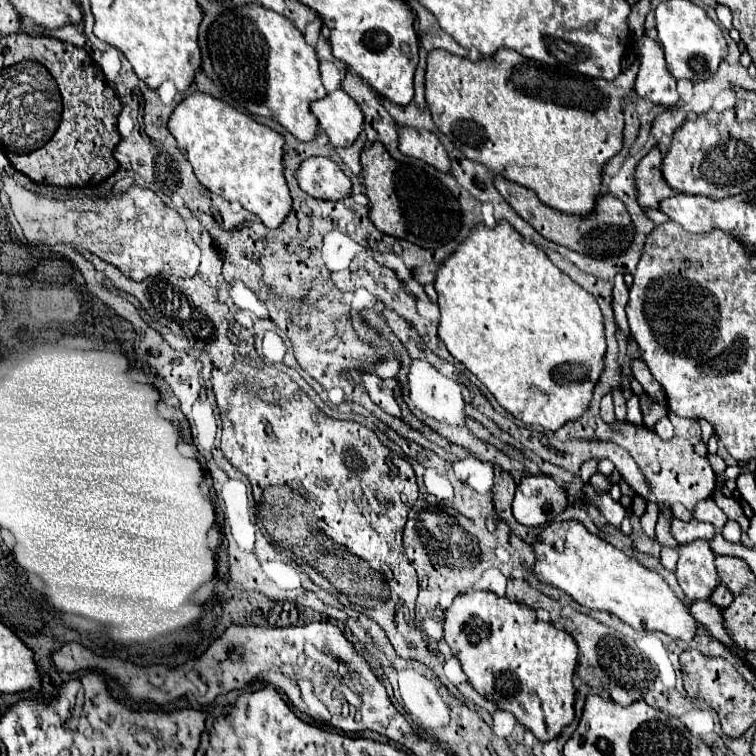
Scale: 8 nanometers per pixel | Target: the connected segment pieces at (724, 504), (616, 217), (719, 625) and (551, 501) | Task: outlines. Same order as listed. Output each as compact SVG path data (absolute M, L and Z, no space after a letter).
M716 490L716 492L712 494L712 500L718 504L718 508L722 508L722 512L728 516L728 520L736 520L744 532L748 530L750 522L748 522L748 518L746 518L746 516L744 516L744 512L742 512L740 502L736 502L734 498L724 496L720 490Z
M496 176L496 188L506 198L506 202L530 226L534 226L544 238L548 238L556 244L562 244L562 246L566 246L574 252L588 254L592 258L614 258L616 254L622 254L624 250L628 250L628 246L632 244L632 234L634 234L632 218L630 218L624 202L610 196L610 194L600 196L594 214L590 214L590 216L572 216L572 214L564 214L564 212L558 212L558 210L542 204L538 200L536 192L532 192L524 186L518 186L514 182L508 182L502 176Z
M698 600L690 606L692 616L720 642L724 642L728 648L736 648L736 644L732 642L730 634L724 630L724 618L722 618L722 610L716 608L712 602L708 600Z
M528 474L516 488L516 500L512 502L514 518L524 526L544 526L552 522L556 514L566 508L566 492L550 476Z

